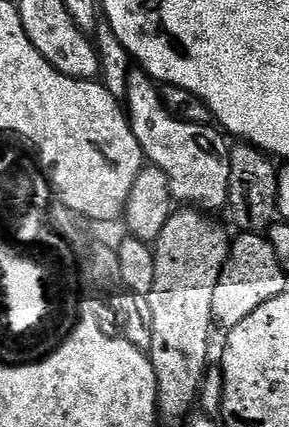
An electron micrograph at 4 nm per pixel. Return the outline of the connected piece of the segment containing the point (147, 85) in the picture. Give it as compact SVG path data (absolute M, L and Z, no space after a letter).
M133 68L130 72L126 113L134 136L144 149L145 159L166 172L166 180L170 180L170 192L177 203L199 204L204 208L227 207L231 156L229 143L224 143L225 135L211 125L195 126L175 118L160 99L160 89L143 70Z

